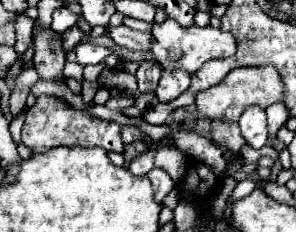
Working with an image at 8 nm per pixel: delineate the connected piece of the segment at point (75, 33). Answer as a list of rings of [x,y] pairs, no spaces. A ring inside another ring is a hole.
[[[74,26],[65,32],[63,48],[65,52],[71,51],[84,37],[84,33],[78,26]]]

